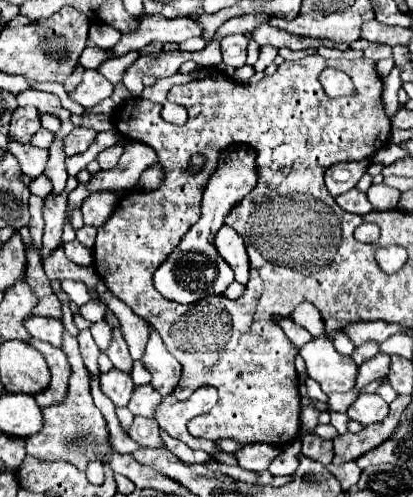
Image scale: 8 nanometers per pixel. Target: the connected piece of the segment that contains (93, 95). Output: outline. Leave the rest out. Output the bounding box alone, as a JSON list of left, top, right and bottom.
[70,69,114,107]

